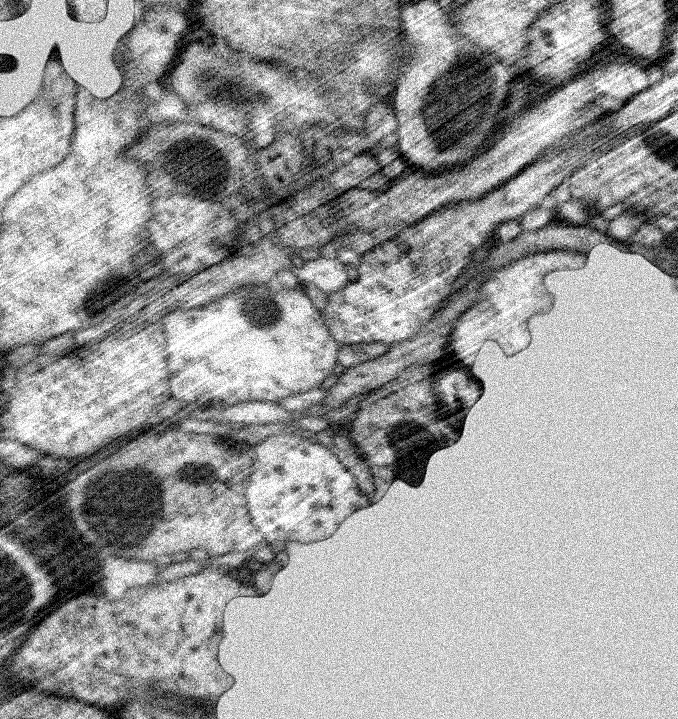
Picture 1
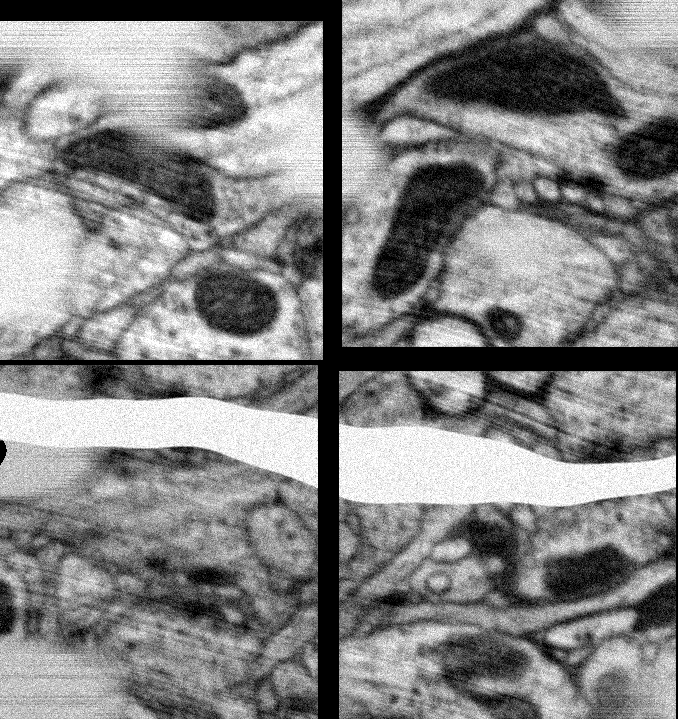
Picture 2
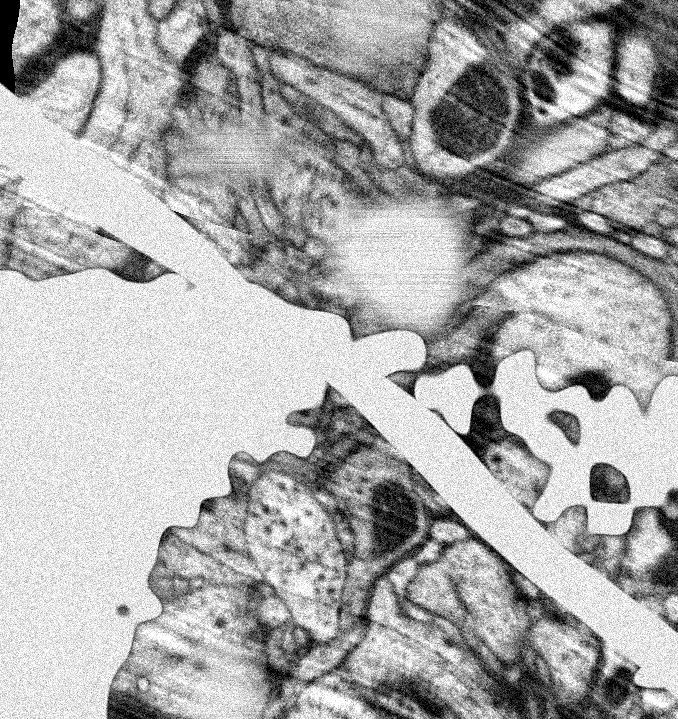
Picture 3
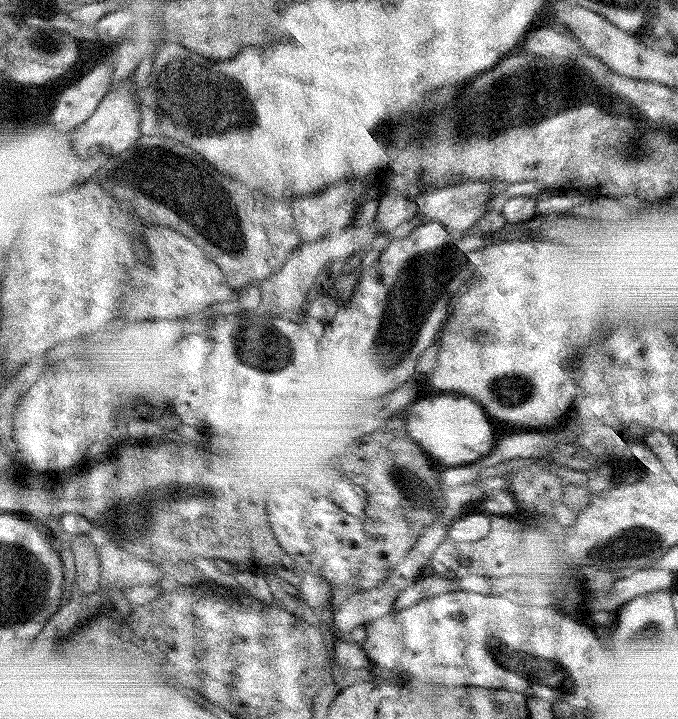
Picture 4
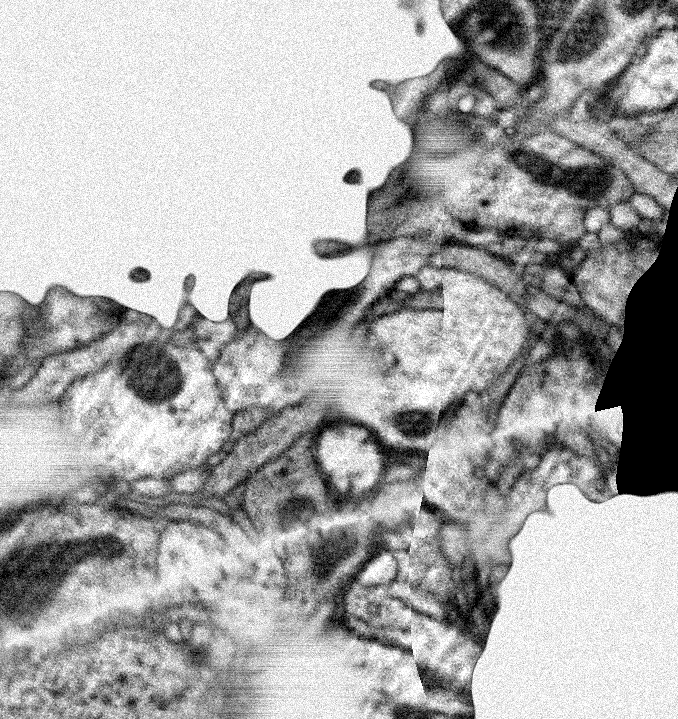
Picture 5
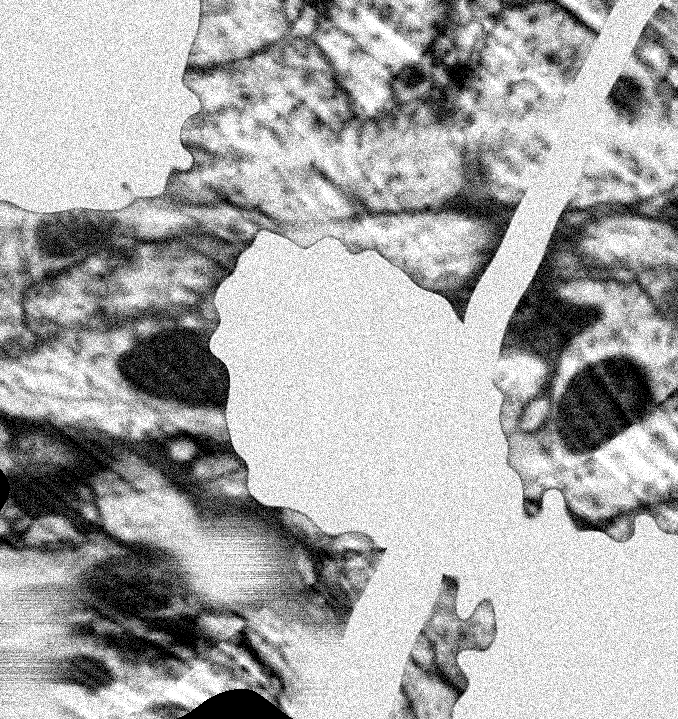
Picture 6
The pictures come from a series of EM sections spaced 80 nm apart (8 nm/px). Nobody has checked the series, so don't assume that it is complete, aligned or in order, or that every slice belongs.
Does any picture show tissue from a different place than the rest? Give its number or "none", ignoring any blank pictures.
6

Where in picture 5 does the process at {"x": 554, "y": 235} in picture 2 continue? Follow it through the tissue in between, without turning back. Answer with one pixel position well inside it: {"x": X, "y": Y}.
{"x": 428, "y": 378}

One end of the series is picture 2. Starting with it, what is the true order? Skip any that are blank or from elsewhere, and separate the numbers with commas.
2, 4, 5, 1, 3

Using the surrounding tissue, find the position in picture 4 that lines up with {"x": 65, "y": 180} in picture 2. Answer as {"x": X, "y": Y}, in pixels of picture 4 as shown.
{"x": 98, "y": 200}

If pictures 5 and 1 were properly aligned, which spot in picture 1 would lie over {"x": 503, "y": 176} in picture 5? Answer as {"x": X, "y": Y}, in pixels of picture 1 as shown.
{"x": 622, "y": 153}

